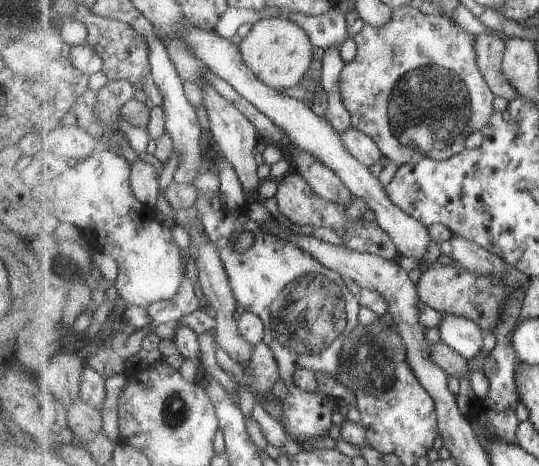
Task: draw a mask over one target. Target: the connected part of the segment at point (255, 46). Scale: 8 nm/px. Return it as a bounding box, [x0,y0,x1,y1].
[239,18,314,92]

